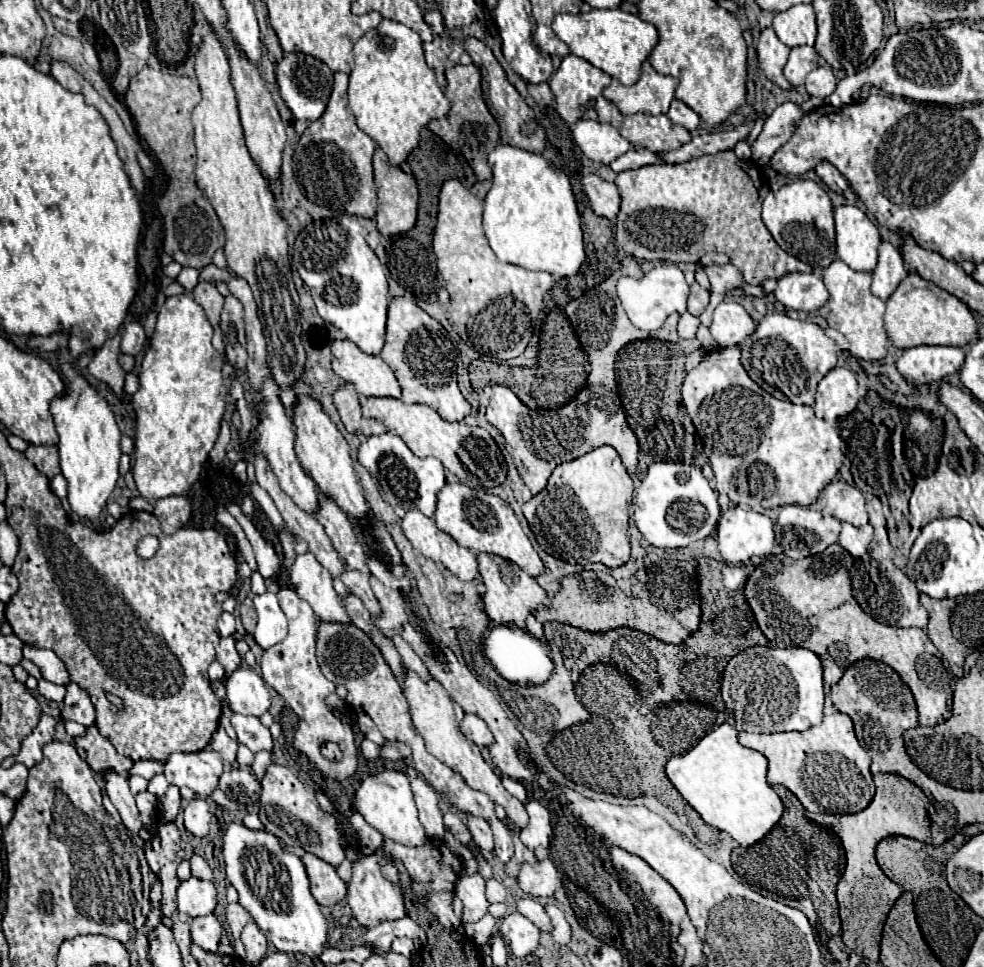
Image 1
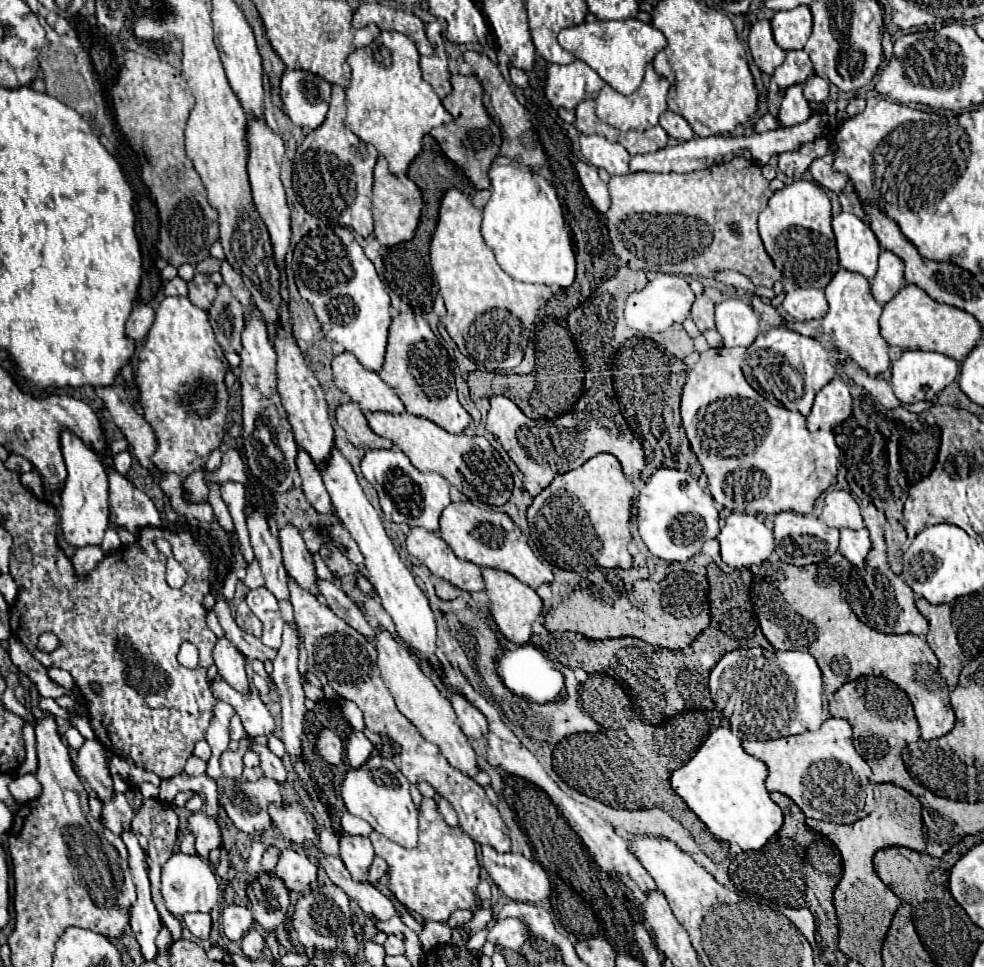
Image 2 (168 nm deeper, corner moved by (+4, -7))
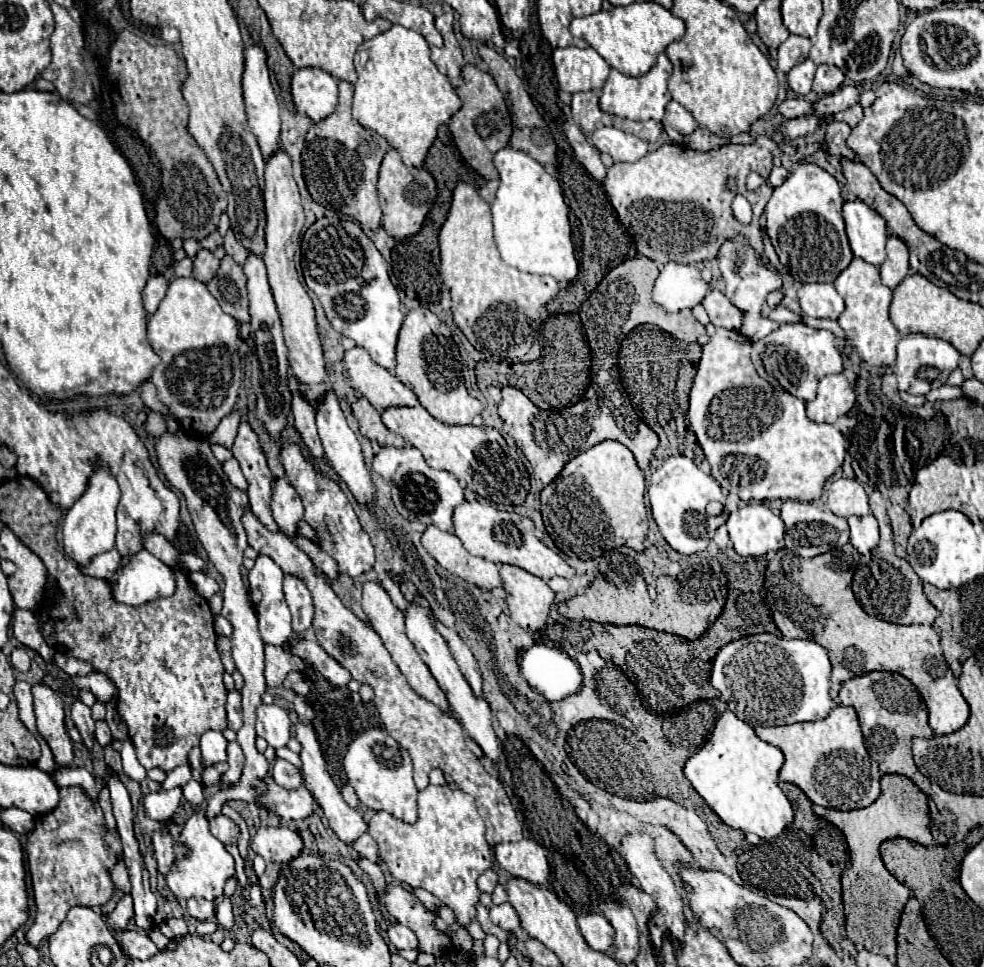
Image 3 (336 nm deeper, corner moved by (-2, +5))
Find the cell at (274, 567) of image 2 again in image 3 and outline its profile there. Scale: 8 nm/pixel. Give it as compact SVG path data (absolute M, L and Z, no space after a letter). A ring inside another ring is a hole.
M248 423L238 427L236 441L232 445L232 455L240 463L240 469L248 481L248 497L250 497L250 511L256 519L272 531L278 531L278 525L272 517L270 499L272 499L272 483L274 477L266 465L266 457L260 449L258 437Z

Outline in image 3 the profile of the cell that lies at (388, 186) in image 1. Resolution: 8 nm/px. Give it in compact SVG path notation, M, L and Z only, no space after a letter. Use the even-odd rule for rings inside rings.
M390 147L388 153L384 155L384 161L380 167L378 199L380 199L380 207L382 207L384 231L394 239L402 239L402 237L410 237L410 235L418 233L422 228L424 217L432 209L434 199L436 199L436 185L434 185L434 179L430 177L430 173L423 168L406 167L400 159L400 153Z

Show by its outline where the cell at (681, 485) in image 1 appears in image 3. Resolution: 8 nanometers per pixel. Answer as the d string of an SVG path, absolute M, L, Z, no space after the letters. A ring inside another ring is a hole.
M676 455L664 461L660 469L654 471L650 485L648 485L648 501L652 507L652 517L662 533L662 537L668 541L668 545L684 555L700 553L706 549L706 545L712 541L716 529L726 523L728 509L720 515L708 515L706 505L710 501L718 501L726 505L726 497L720 491L718 481L696 467L696 463L684 455Z

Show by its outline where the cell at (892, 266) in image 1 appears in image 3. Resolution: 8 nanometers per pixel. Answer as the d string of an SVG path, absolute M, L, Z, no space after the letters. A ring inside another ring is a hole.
M889 237L886 243L886 259L880 265L882 283L894 289L910 271L908 265L908 247L898 237Z

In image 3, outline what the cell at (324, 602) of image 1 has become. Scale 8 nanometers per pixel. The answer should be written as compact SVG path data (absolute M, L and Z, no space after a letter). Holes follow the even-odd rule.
M278 479L272 485L272 513L280 531L288 537L298 535L298 525L304 515L302 501L288 479Z

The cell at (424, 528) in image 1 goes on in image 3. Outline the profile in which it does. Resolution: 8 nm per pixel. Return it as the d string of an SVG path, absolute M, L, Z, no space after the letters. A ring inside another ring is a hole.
M430 525L422 533L420 541L422 541L422 547L444 569L458 575L460 579L474 583L482 589L494 589L502 585L500 575L498 575L498 565L484 557L474 557L472 553L468 553L454 533L448 533Z

